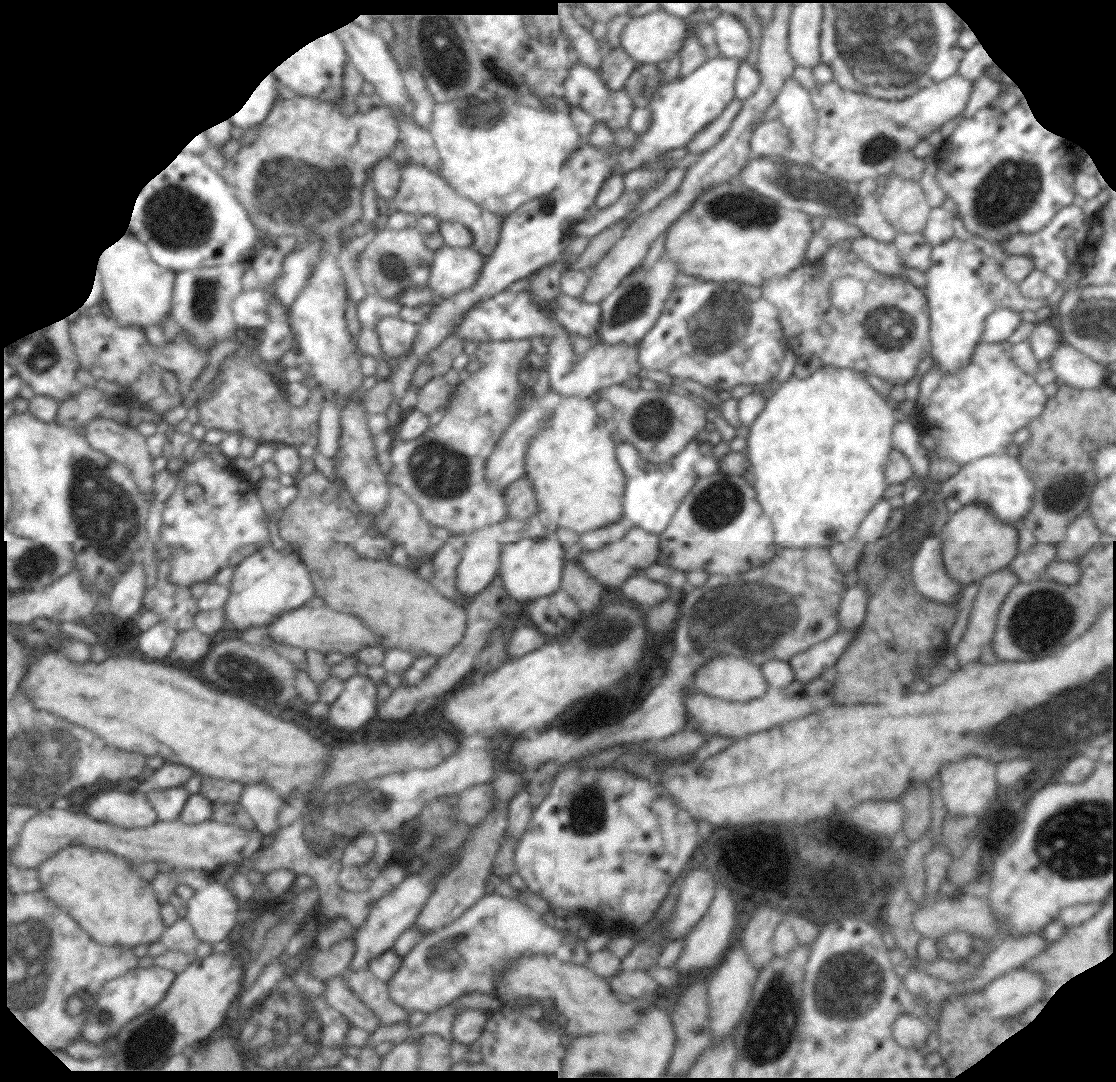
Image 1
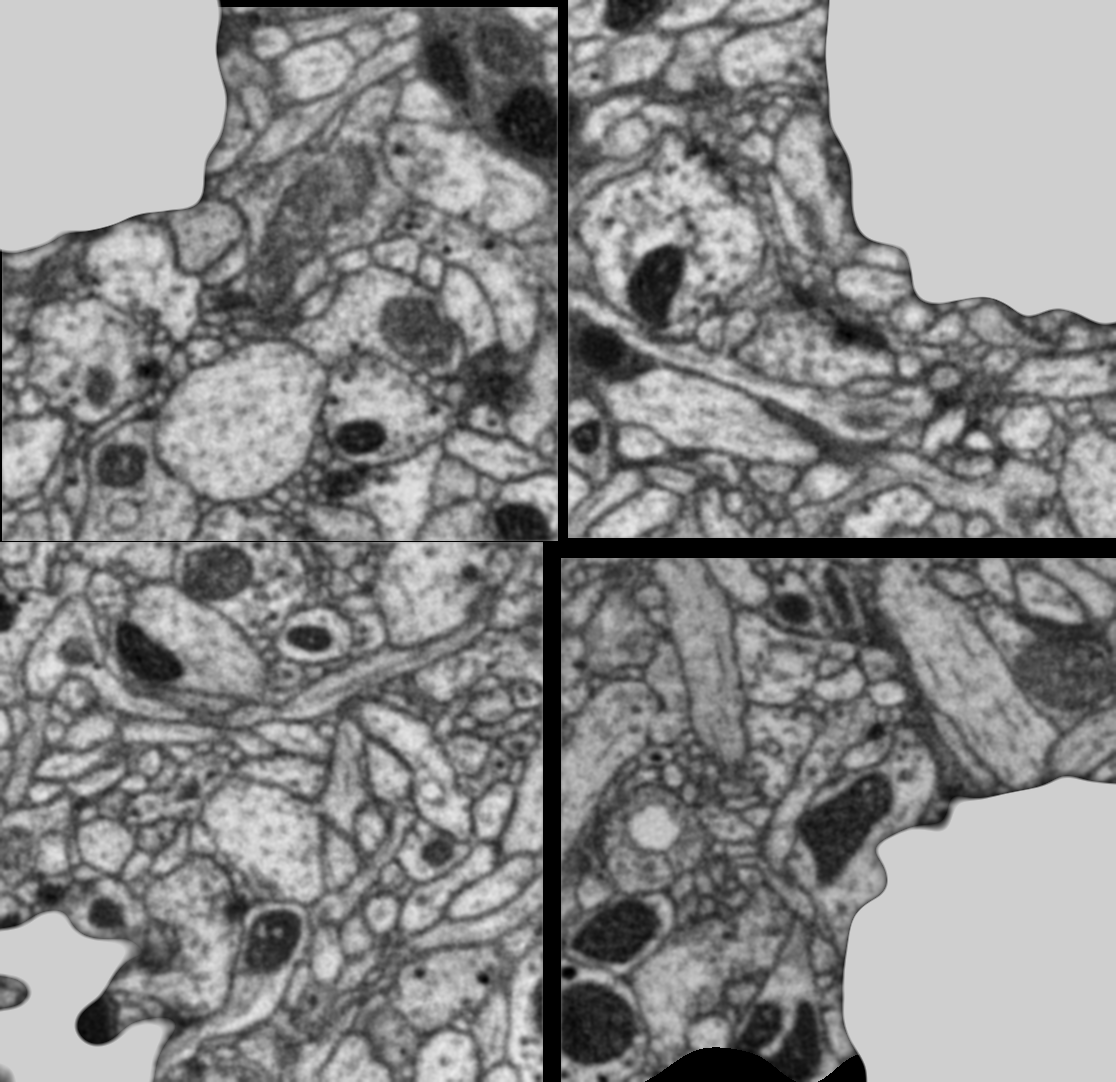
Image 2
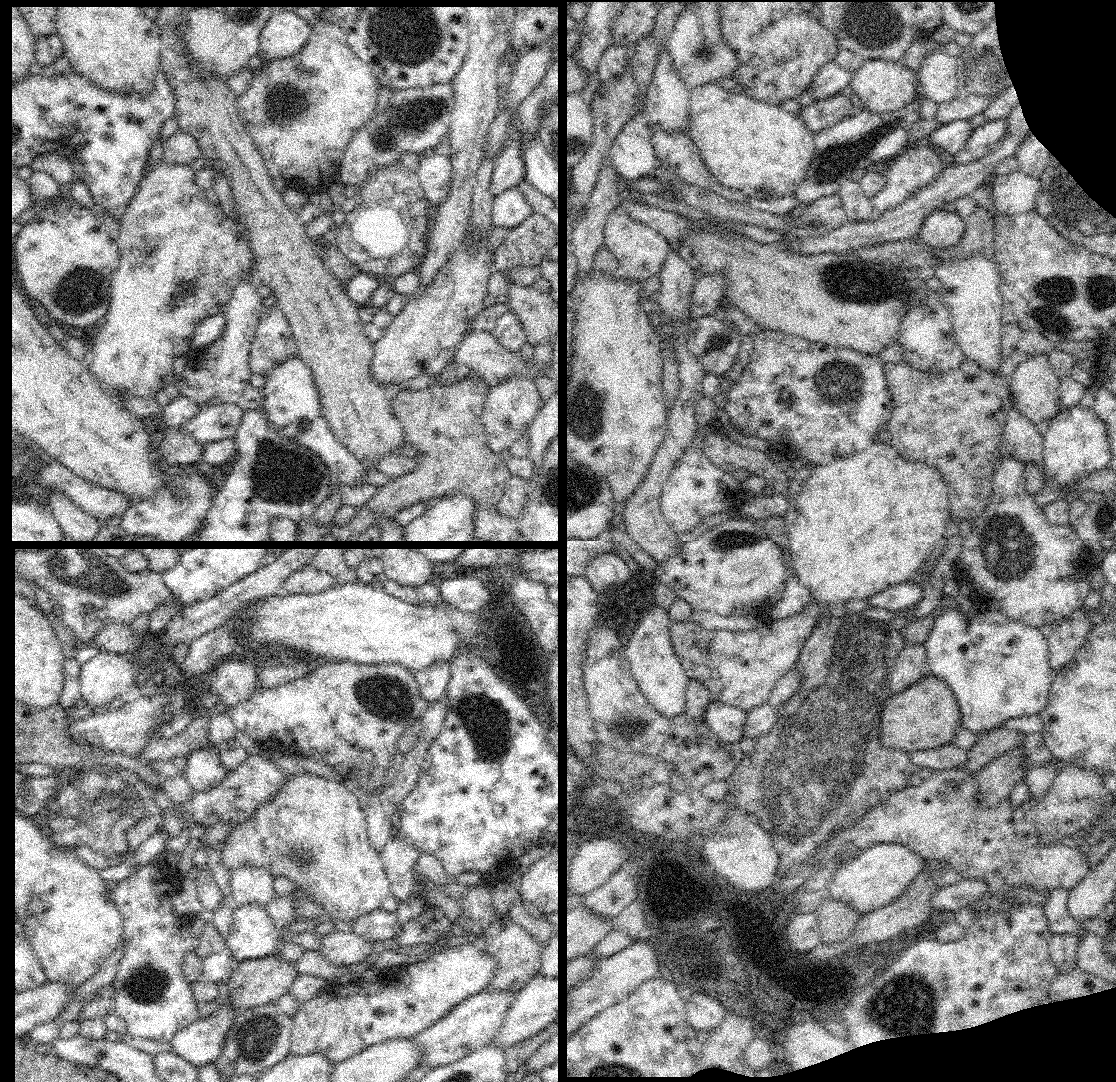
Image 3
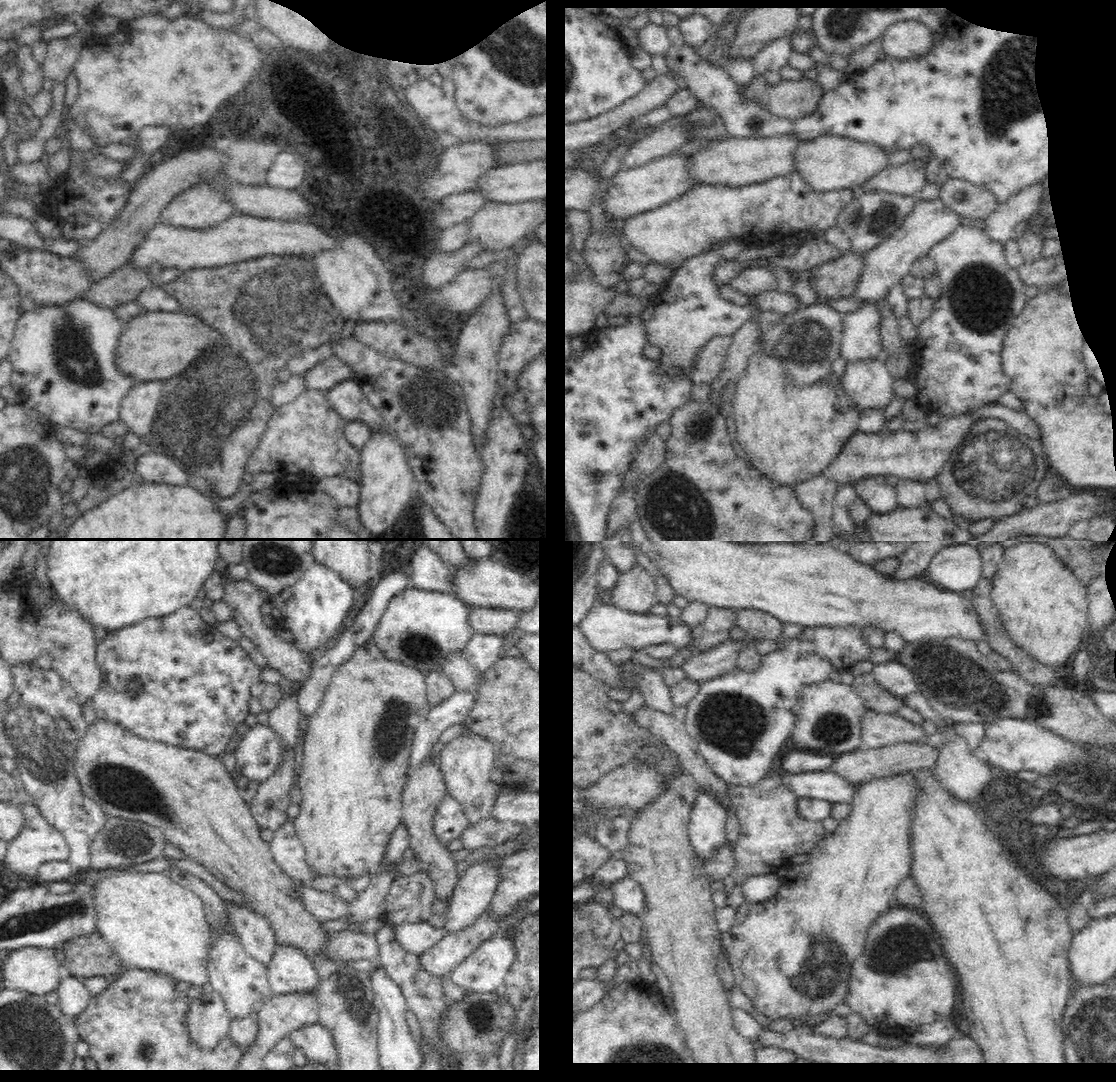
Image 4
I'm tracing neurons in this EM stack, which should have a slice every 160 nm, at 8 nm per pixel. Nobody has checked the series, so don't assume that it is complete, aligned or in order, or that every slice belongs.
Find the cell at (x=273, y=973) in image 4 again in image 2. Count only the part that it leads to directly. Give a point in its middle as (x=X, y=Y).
(x=371, y=828)

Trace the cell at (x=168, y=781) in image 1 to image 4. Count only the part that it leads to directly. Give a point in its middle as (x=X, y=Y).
(x=829, y=717)

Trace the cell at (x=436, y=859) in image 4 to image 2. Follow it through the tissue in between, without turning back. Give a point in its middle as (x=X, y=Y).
(x=496, y=706)

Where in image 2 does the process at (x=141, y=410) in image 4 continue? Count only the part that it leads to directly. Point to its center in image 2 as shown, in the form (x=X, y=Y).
(x=235, y=261)

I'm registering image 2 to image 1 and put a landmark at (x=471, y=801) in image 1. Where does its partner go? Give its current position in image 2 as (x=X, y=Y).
(x=761, y=351)

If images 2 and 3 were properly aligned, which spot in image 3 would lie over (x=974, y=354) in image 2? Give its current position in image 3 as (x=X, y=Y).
(x=165, y=739)

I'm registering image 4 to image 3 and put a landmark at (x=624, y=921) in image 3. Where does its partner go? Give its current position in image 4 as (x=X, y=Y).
(x=481, y=216)

